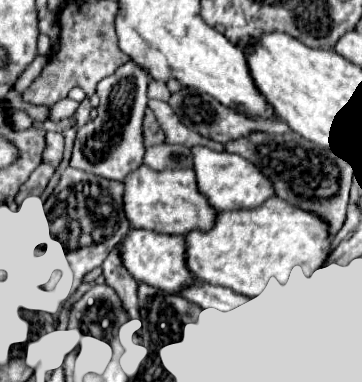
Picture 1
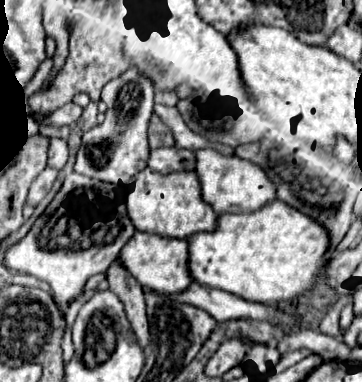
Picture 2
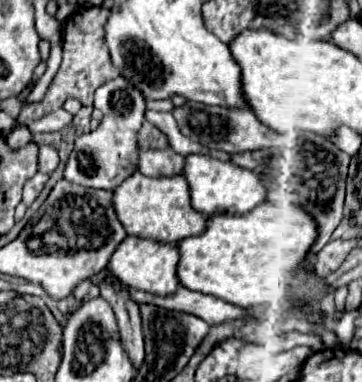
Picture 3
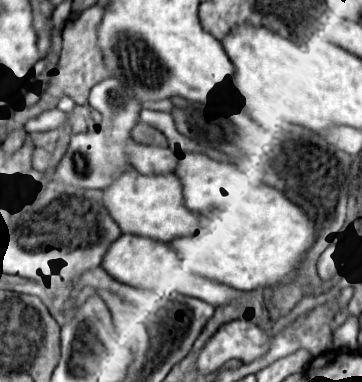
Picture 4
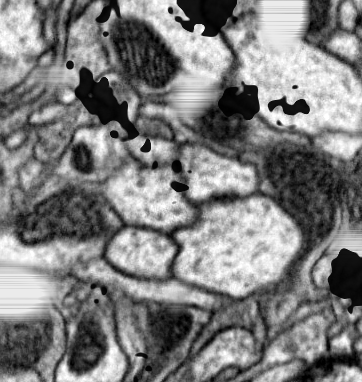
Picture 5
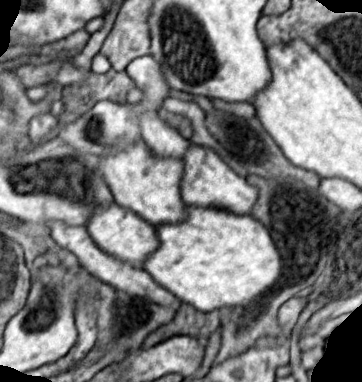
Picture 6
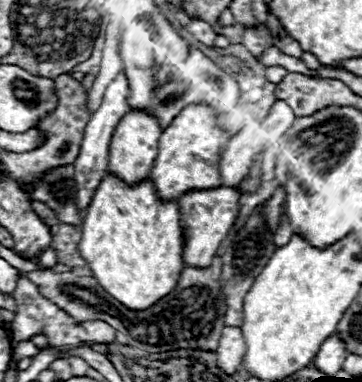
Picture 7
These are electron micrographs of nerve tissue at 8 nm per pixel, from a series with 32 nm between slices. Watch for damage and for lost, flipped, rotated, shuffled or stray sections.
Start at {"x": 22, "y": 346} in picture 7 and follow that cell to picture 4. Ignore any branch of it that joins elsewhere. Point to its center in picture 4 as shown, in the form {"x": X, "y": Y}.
{"x": 346, "y": 337}

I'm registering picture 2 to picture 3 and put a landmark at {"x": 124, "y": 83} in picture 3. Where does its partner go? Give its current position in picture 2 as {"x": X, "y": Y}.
{"x": 132, "y": 77}

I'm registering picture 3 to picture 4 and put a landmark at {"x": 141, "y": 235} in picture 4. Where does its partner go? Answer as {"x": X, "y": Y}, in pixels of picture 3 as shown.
{"x": 144, "y": 236}

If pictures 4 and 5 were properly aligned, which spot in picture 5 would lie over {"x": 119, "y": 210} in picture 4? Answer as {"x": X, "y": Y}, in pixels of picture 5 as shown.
{"x": 123, "y": 202}

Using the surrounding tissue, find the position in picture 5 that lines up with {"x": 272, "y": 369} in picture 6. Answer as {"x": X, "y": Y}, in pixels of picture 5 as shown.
{"x": 322, "y": 333}

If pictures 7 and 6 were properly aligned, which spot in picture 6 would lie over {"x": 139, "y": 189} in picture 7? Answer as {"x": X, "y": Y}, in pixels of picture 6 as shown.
{"x": 161, "y": 236}

